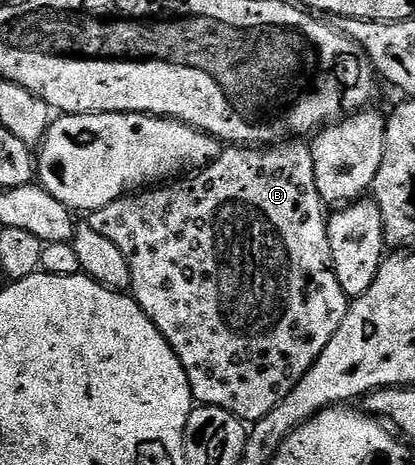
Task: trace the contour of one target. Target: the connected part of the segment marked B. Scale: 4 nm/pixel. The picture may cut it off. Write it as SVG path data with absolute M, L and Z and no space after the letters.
M283 141L273 145L230 145L218 156L215 163L210 163L189 177L178 177L165 185L153 189L142 189L137 193L123 195L122 198L104 205L100 209L89 212L88 222L96 233L108 237L120 253L128 261L130 270L129 294L144 309L144 313L160 329L162 336L172 345L176 357L180 357L180 365L184 365L184 373L188 377L190 393L195 404L204 407L228 409L236 418L243 421L263 419L312 369L316 357L324 353L324 345L332 341L332 333L340 329L340 321L344 321L348 306L348 296L340 289L340 281L336 281L336 273L332 265L332 249L328 245L327 212L320 193L316 189L316 173L312 165L312 153L309 146L302 141Z

